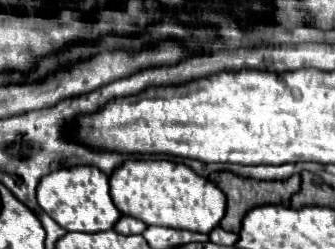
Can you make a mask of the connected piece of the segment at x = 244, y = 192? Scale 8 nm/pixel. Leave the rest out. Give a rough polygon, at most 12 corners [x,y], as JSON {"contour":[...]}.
{"contour":[[217,174],[227,196],[221,228],[241,230],[255,206],[291,206],[301,176],[261,182]]}

